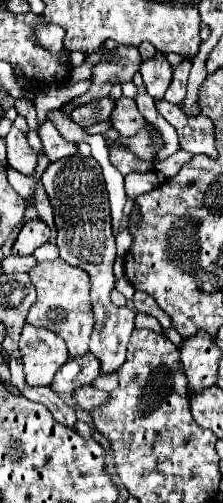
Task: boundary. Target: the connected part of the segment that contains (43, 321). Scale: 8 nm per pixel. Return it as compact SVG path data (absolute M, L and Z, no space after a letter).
M54 259L46 263L38 263L36 269L30 271L32 283L36 285L38 299L28 313L28 323L34 327L44 327L60 335L68 349L70 357L80 357L88 353L88 337L92 333L94 317L90 305L90 277L84 269L68 265L64 259Z

